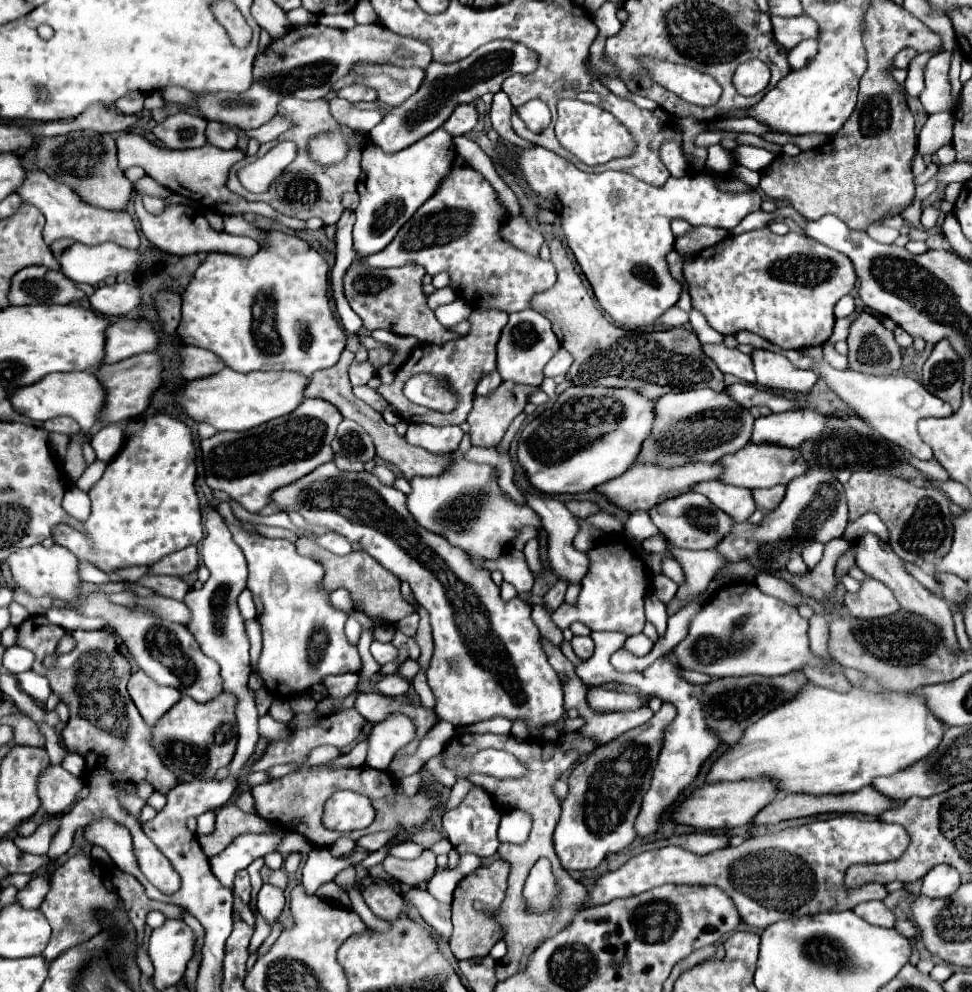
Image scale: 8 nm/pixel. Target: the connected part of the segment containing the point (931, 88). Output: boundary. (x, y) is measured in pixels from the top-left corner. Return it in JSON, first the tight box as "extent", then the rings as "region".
{"extent":[920,52,952,114],"region":[[[940,52],[930,58],[926,66],[926,88],[920,94],[920,102],[928,114],[946,112],[952,104],[950,82],[948,82],[948,68],[950,68],[950,52]]]}

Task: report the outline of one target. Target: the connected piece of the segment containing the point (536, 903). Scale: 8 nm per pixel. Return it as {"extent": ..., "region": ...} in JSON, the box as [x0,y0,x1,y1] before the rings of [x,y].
{"extent":[524,858,562,914],"region":[[[540,858],[534,864],[534,868],[530,870],[530,876],[524,884],[526,912],[530,912],[530,914],[548,912],[554,906],[554,900],[558,898],[560,890],[562,888],[556,884],[550,862],[546,858]]]}

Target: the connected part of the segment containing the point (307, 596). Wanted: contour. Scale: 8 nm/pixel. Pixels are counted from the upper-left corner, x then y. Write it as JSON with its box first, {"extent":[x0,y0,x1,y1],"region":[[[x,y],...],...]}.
{"extent":[228,524,360,700],"region":[[[228,524],[228,530],[248,560],[248,590],[254,594],[264,638],[258,668],[266,690],[274,698],[286,700],[312,690],[330,674],[358,672],[360,654],[344,636],[348,616],[332,608],[328,594],[318,586],[324,566],[316,558],[298,554],[290,540],[270,540],[234,524]]]}

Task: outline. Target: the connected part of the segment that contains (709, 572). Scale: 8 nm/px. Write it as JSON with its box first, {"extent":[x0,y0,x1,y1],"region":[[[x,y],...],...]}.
{"extent":[668,544,724,600],"region":[[[668,544],[668,552],[674,556],[674,560],[682,566],[686,574],[684,584],[676,592],[678,600],[688,600],[690,596],[704,592],[710,580],[714,578],[714,574],[718,572],[718,568],[724,564],[724,560],[720,560],[720,556],[716,556],[716,552],[712,550],[694,552],[694,550],[682,550],[676,548],[674,544]]]}

